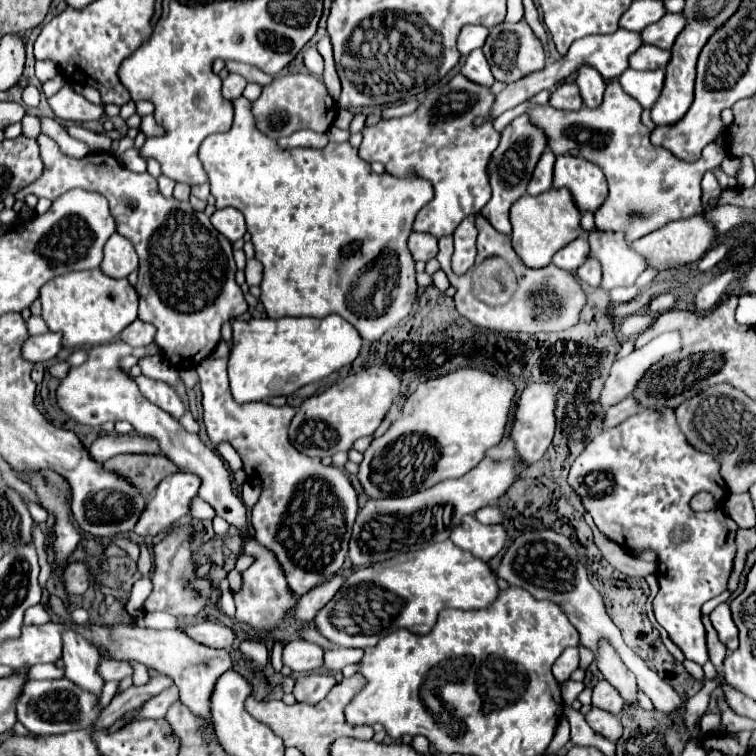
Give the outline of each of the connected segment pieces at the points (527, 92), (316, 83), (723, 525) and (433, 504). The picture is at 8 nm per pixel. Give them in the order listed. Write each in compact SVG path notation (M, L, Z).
M618 29L616 33L612 35L590 35L590 37L584 37L584 39L578 39L576 43L572 43L570 51L566 57L562 57L560 61L556 63L550 63L544 67L544 71L536 71L516 83L510 83L502 93L496 95L494 99L494 105L492 105L492 111L490 111L490 117L498 117L502 115L504 111L528 101L530 97L534 97L536 93L544 91L544 89L552 89L556 83L564 81L566 77L570 77L572 73L576 73L582 65L590 65L590 67L596 67L596 71L600 71L600 75L604 79L614 79L618 77L626 67L628 67L628 57L640 49L644 45L644 41L640 39L640 33L632 33L632 31L624 31L624 29Z
M310 73L278 75L270 85L262 89L262 95L252 103L252 115L260 131L272 139L288 137L298 129L310 129L326 133L336 119L336 101L326 91L324 83Z
M646 407L624 423L606 429L598 437L594 437L586 445L582 455L574 461L568 473L568 483L580 495L586 511L594 517L596 527L608 539L626 547L634 555L638 549L654 549L658 553L659 573L664 576L652 603L656 621L668 631L670 639L682 649L686 659L704 665L708 661L708 651L706 629L702 625L700 609L708 599L726 591L736 557L738 525L724 511L696 513L690 509L688 503L700 491L712 493L718 501L726 497L726 483L720 475L720 463L716 463L712 455L696 451L684 439L684 433L676 423L674 409L666 407L662 411L658 407Z
M486 457L480 461L476 469L458 479L446 479L428 491L418 491L410 497L388 497L388 499L368 499L368 503L360 509L352 539L350 539L350 559L356 567L368 567L372 563L380 563L392 559L400 553L422 549L428 543L446 541L454 527L460 525L462 517L468 513L476 513L486 505L494 505L520 477L518 465L522 459L510 457L504 461L496 461Z

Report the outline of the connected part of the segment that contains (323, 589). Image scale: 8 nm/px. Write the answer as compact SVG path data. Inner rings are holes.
M334 575L334 579L328 579L324 583L320 583L320 587L314 587L306 595L302 595L298 601L298 607L296 607L296 617L304 623L312 621L314 615L336 595L336 591L342 587L344 581L346 579L342 575Z

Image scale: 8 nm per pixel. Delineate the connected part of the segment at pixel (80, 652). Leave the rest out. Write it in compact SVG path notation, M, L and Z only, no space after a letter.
M72 629L64 631L62 643L64 643L62 659L66 667L66 677L78 687L100 695L104 679L96 673L100 661L96 647L92 647L92 643L88 643L88 639L84 639L82 635L76 635Z

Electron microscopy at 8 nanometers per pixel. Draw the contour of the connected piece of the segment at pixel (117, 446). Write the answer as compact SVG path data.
M104 435L88 445L90 455L96 461L108 461L120 453L160 453L158 443L148 437L132 435Z

